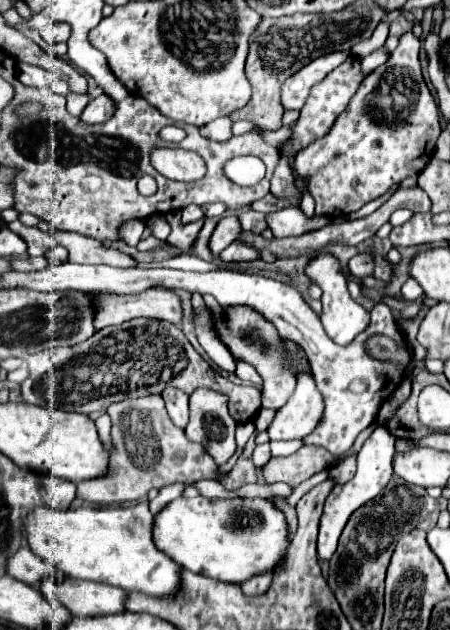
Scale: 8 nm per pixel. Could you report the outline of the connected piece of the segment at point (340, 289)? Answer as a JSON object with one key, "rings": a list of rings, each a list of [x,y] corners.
{"rings":[[[318,252],[314,258],[308,260],[306,268],[304,268],[304,274],[322,288],[322,306],[324,306],[324,312],[322,312],[322,326],[328,334],[328,338],[336,344],[350,344],[354,340],[354,336],[358,332],[362,332],[368,324],[368,312],[358,306],[350,294],[348,294],[348,288],[346,288],[346,278],[344,278],[344,272],[340,268],[340,260],[332,254],[332,252]]]}

